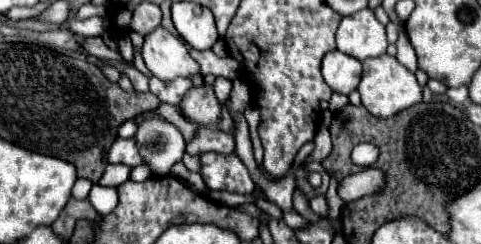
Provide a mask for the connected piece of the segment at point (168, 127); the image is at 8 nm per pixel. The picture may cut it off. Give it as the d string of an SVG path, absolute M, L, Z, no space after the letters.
M146 117L134 133L144 165L156 177L170 175L172 165L184 157L186 141L174 123L162 117Z

